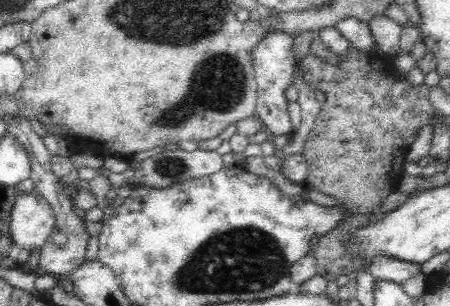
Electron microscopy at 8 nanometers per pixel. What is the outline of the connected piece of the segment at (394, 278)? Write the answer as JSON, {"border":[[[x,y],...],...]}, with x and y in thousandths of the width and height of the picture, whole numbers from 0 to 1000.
{"border":[[[827,837],[820,886],[833,915],[862,915],[889,928],[933,892],[933,869],[924,859],[880,850],[867,837]]]}

